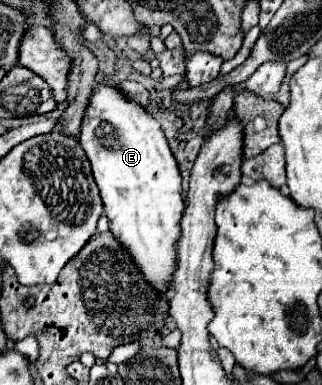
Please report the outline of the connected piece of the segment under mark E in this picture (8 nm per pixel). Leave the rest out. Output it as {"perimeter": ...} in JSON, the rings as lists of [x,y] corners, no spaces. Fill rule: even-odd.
{"perimeter":[[[97,84],[91,102],[85,110],[81,124],[79,142],[91,162],[95,182],[101,192],[103,208],[109,218],[109,230],[123,250],[137,262],[139,272],[145,276],[147,284],[161,296],[171,288],[175,264],[177,264],[177,240],[181,238],[181,216],[185,212],[185,202],[181,196],[181,172],[177,160],[165,140],[159,122],[145,112],[141,104],[129,102],[115,84]]]}

